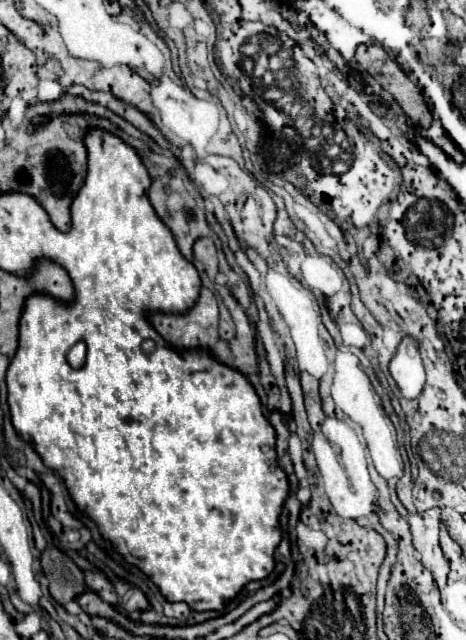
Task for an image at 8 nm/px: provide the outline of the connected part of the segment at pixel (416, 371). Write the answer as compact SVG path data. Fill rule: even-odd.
M404 338L398 346L396 356L390 362L390 374L396 380L404 398L414 400L424 388L424 366L418 352L418 342L414 338Z

